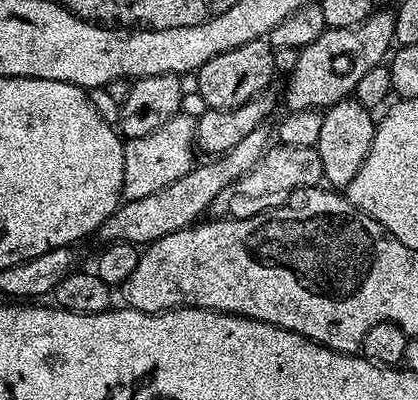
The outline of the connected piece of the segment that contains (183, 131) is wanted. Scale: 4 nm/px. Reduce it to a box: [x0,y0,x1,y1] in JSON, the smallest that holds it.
[125,115,195,200]

